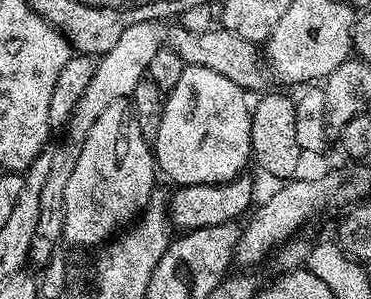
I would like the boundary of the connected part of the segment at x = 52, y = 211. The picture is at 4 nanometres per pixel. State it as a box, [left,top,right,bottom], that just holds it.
[29,20,167,268]

